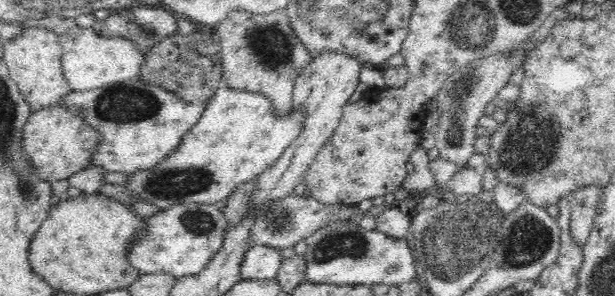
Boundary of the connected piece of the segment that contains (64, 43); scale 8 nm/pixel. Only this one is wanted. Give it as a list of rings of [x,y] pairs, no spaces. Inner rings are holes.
[[[75,25],[58,39],[63,49],[63,56],[61,56],[63,75],[72,90],[78,92],[95,90],[101,86],[139,80],[141,77],[145,51],[126,38],[104,37],[93,27],[81,28]]]

